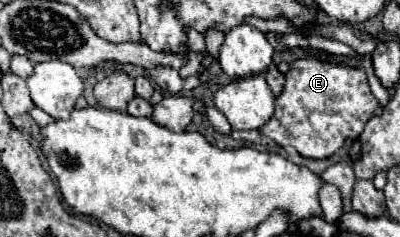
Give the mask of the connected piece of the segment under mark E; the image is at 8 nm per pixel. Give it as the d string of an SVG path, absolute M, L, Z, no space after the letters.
M305 57L293 61L285 77L285 89L275 99L275 113L261 127L261 133L281 147L295 147L309 159L325 159L339 151L347 139L357 139L379 107L379 101L369 91L363 69Z

